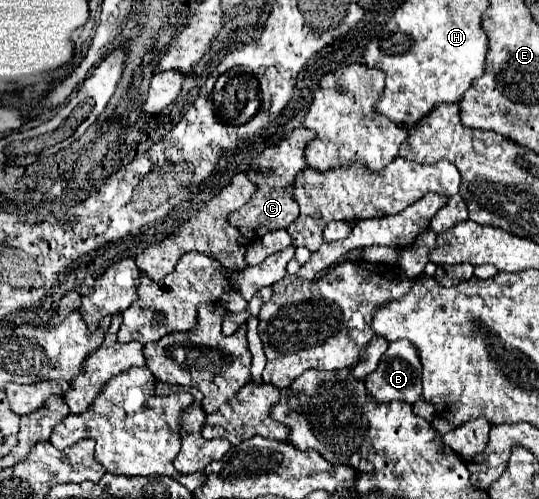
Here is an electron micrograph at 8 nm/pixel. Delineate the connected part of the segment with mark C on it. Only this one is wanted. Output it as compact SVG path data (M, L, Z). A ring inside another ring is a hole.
M302 127L302 129L294 129L290 133L286 133L286 139L282 139L276 147L268 147L264 149L264 153L260 157L256 157L254 165L250 165L248 177L252 183L258 185L254 197L250 199L250 203L246 203L242 209L230 213L230 223L234 223L242 235L246 235L246 229L254 235L254 239L260 239L264 233L268 231L276 231L276 229L286 229L290 223L294 223L294 219L298 219L300 211L298 211L298 203L294 199L294 179L308 169L306 157L304 157L304 149L308 145L308 141L312 141L316 135L314 131Z

